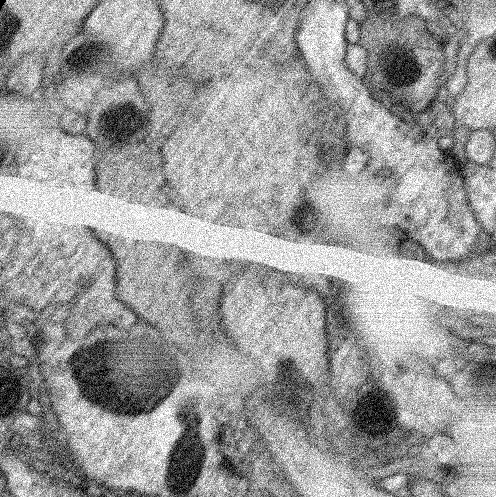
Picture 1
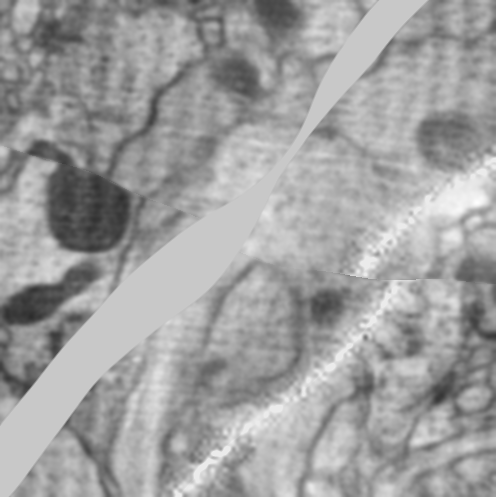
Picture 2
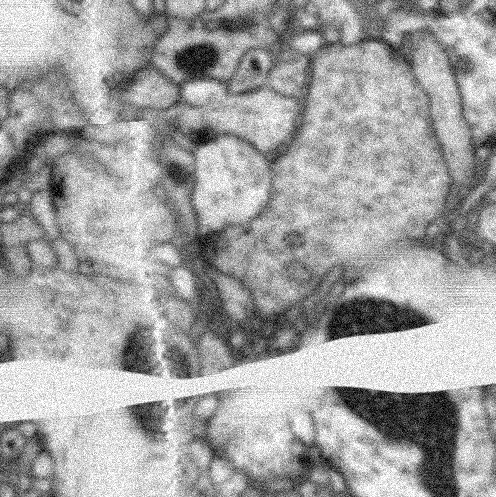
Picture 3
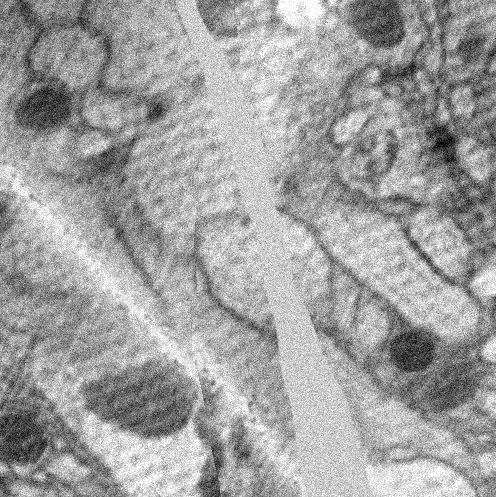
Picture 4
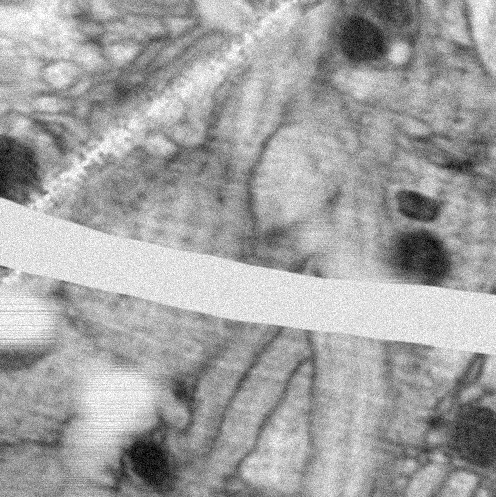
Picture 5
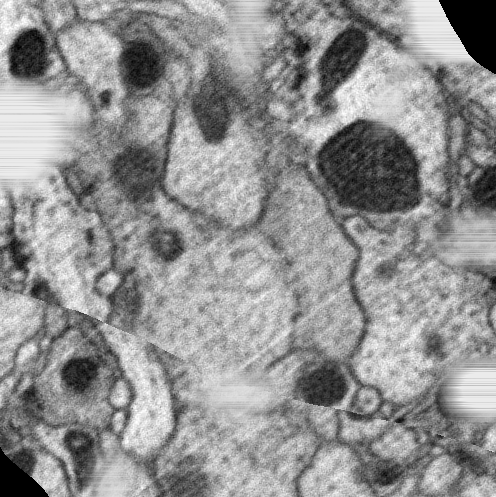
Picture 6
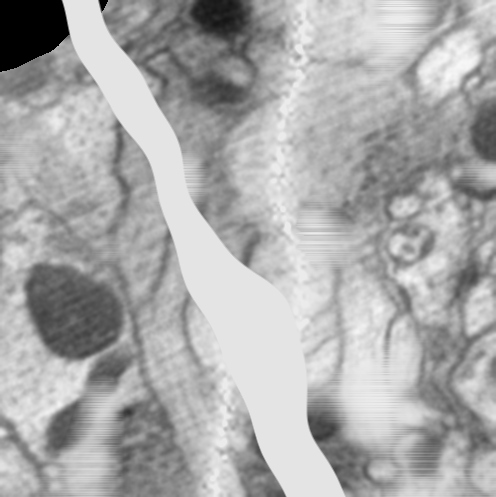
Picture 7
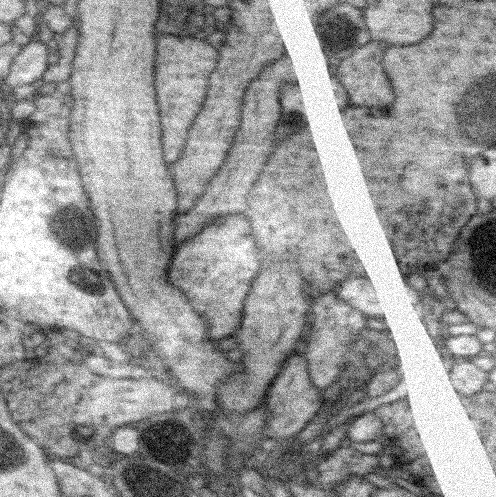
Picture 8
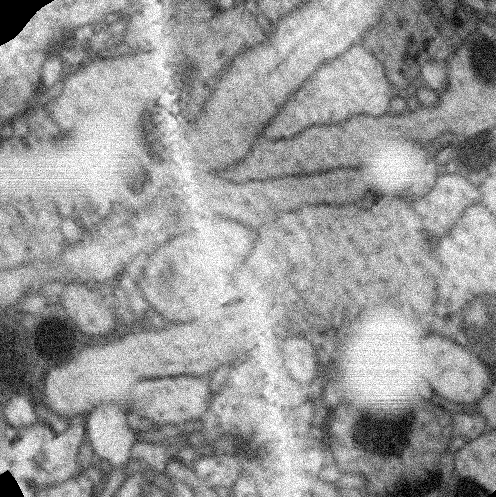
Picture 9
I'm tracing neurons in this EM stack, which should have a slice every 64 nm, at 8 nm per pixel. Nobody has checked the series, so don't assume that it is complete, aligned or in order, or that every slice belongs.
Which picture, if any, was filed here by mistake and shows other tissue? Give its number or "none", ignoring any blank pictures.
3

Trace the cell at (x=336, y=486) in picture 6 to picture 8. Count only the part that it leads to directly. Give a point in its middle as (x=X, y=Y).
(x=399, y=11)

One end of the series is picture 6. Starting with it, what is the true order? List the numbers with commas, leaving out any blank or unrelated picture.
6, 1, 2, 7, 4, 9, 5, 8

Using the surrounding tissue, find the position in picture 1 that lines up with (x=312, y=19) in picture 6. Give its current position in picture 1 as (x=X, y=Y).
(x=224, y=494)

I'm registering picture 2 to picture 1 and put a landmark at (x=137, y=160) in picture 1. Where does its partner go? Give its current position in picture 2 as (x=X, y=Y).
(x=214, y=106)

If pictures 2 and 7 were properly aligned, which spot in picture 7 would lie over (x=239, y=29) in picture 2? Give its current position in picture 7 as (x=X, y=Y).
(x=190, y=47)

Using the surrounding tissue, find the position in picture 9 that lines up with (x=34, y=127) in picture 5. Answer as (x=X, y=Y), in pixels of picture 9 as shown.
(x=335, y=443)

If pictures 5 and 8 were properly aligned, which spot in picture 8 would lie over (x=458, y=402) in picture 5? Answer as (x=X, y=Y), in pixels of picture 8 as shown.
(x=9, y=148)

